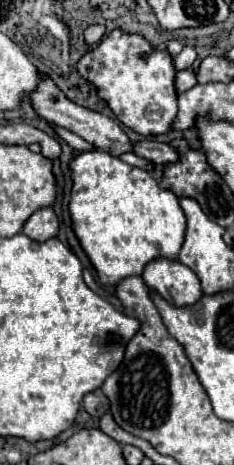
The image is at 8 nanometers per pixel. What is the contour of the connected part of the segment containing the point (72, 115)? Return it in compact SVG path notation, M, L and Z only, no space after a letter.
M40 75L36 89L30 91L30 93L26 93L26 97L30 99L30 103L32 103L34 111L38 113L38 117L42 117L42 119L46 119L46 121L50 121L50 123L54 123L58 127L64 127L64 129L80 135L82 139L86 139L88 143L92 143L96 149L106 151L106 153L116 155L116 157L122 155L122 153L126 153L126 151L132 151L130 139L126 137L126 133L118 127L118 123L114 119L110 119L110 117L106 117L106 115L102 115L98 111L84 109L84 107L76 105L74 101L70 101L60 91L60 87L48 75Z

